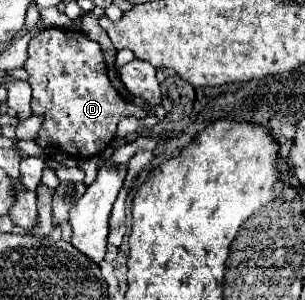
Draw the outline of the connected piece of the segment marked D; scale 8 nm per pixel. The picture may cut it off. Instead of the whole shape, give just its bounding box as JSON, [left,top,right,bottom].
[25,27,147,159]

